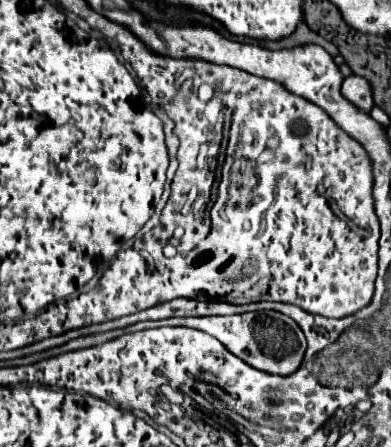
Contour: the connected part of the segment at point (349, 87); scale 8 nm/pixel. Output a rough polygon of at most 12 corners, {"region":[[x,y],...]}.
{"region":[[350,74],[342,94],[352,104],[370,112],[372,88],[362,76]]}

